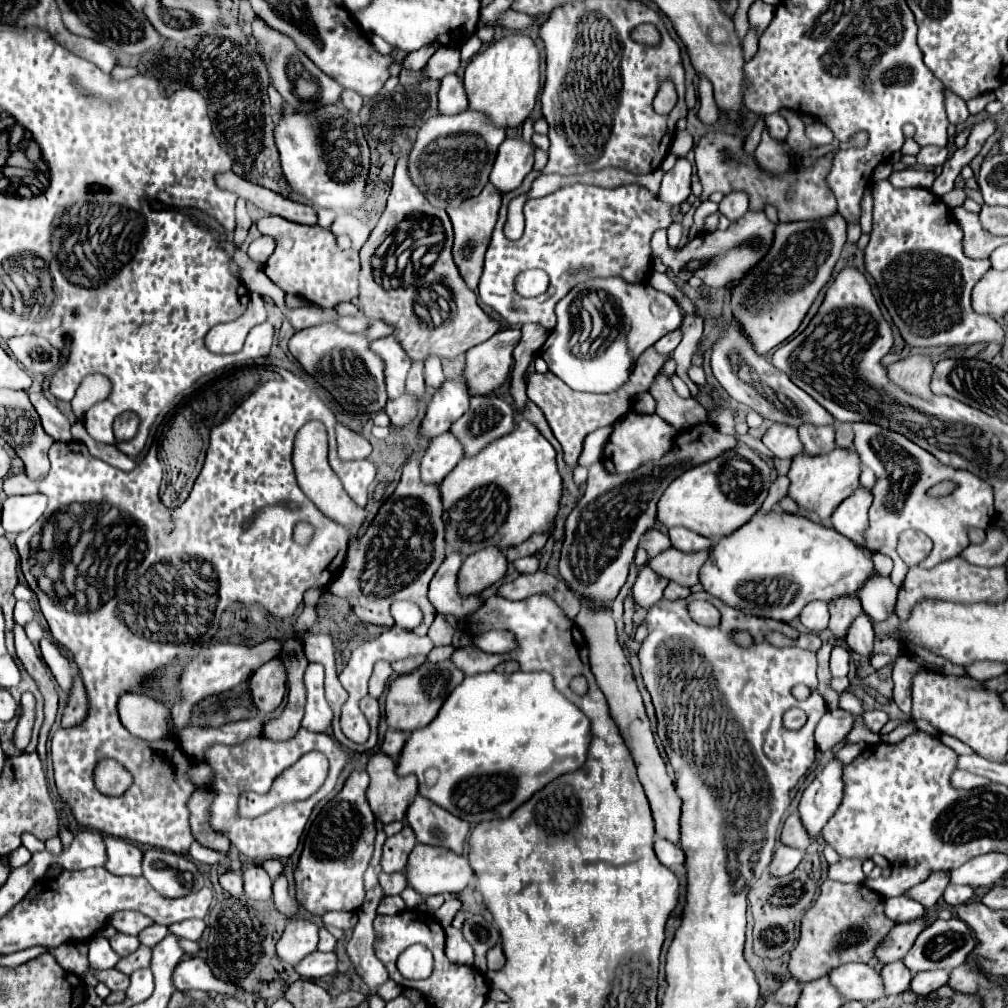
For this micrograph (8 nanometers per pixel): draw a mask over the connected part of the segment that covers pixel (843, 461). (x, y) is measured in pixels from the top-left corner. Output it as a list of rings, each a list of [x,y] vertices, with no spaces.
[[[835,449],[829,455],[797,455],[791,461],[789,469],[789,491],[787,495],[803,509],[809,513],[815,513],[823,523],[829,523],[831,513],[839,507],[839,503],[849,497],[857,487],[859,487],[859,471],[861,471],[861,461],[855,449]]]

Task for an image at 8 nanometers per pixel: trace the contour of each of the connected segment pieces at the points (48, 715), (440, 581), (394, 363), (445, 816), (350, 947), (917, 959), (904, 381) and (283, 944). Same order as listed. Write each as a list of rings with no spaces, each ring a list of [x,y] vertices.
[[[15,625],[15,649],[17,649],[17,657],[21,659],[25,671],[33,677],[33,681],[37,683],[43,699],[45,699],[45,721],[39,733],[39,743],[37,743],[37,753],[39,757],[45,761],[45,741],[47,741],[47,733],[55,721],[57,715],[57,691],[55,691],[55,681],[51,677],[51,671],[47,669],[45,661],[37,655],[35,647],[31,645],[31,641],[27,639],[25,631]]]
[[[449,553],[445,557],[443,565],[439,567],[439,571],[435,573],[435,577],[431,579],[429,601],[433,603],[437,613],[453,613],[457,617],[469,617],[473,611],[477,611],[481,607],[481,601],[477,597],[463,599],[463,597],[459,597],[459,593],[455,589],[457,571],[459,571],[463,559],[465,557],[459,553]]]
[[[393,335],[373,339],[369,343],[369,349],[377,353],[385,365],[385,387],[387,387],[387,397],[397,399],[405,391],[405,377],[411,367],[411,359],[407,353],[403,353],[403,347],[399,341],[395,341]]]
[[[417,795],[407,809],[405,821],[415,831],[419,843],[431,847],[445,847],[453,853],[463,851],[463,843],[469,833],[469,823],[437,807],[429,799]]]
[[[375,843],[375,853],[373,853],[373,857],[371,857],[371,861],[369,861],[367,871],[365,871],[365,901],[363,901],[363,905],[359,907],[359,921],[357,921],[357,925],[355,925],[355,929],[353,929],[353,935],[351,935],[349,943],[347,943],[347,955],[349,955],[349,959],[351,959],[353,967],[355,967],[357,975],[359,975],[359,977],[365,981],[365,985],[369,987],[369,995],[375,995],[375,989],[381,987],[381,985],[389,979],[385,965],[383,965],[379,959],[375,959],[375,953],[373,953],[373,949],[371,949],[371,943],[375,941],[375,939],[373,939],[373,919],[375,919],[375,915],[377,915],[377,905],[379,905],[379,901],[383,899],[383,891],[379,889],[379,883],[377,883],[377,875],[381,873],[379,859],[381,859],[381,847],[379,847],[379,843]]]
[[[951,917],[947,921],[933,921],[931,925],[927,925],[927,929],[923,929],[923,933],[919,933],[915,945],[909,949],[909,953],[903,957],[903,963],[907,969],[911,969],[911,973],[919,973],[919,971],[931,971],[931,969],[945,969],[951,971],[955,967],[959,967],[967,953],[975,947],[975,939],[971,937],[971,929],[967,923],[963,923],[959,917]]]
[[[923,355],[905,357],[905,359],[889,365],[887,375],[889,375],[891,383],[895,383],[905,393],[921,397],[925,401],[931,399],[931,395],[933,395],[929,389],[929,381],[933,375],[933,363],[929,361],[929,357],[923,357]]]
[[[297,917],[289,921],[277,943],[277,955],[295,965],[295,961],[301,961],[307,953],[317,949],[317,931],[319,927],[307,919]]]

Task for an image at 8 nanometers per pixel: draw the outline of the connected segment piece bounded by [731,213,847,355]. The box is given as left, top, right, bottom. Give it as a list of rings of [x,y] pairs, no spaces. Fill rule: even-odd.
[[[835,213],[821,221],[779,223],[767,255],[731,289],[731,313],[759,355],[797,331],[821,287],[829,281],[845,243],[845,219]]]

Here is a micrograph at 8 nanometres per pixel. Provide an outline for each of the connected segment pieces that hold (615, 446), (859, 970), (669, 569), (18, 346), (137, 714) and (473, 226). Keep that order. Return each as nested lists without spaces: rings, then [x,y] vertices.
[[[629,411],[625,417],[621,417],[613,425],[613,433],[605,445],[603,451],[603,465],[611,473],[627,473],[631,469],[637,469],[647,459],[659,459],[667,449],[671,449],[673,439],[677,435],[677,429],[663,421],[659,415],[637,415]]]
[[[865,963],[839,965],[827,977],[845,1001],[875,1001],[885,995],[883,985],[879,985],[879,971]]]
[[[669,547],[657,557],[649,559],[647,565],[667,581],[675,581],[683,587],[693,587],[699,583],[699,569],[707,561],[707,555],[709,551],[681,553],[679,549]]]
[[[21,335],[7,339],[7,345],[11,345],[13,357],[31,373],[49,375],[59,365],[59,351],[49,345],[47,339],[37,335]]]
[[[125,693],[119,699],[119,717],[131,735],[145,741],[155,741],[163,735],[175,735],[171,711],[145,695]]]
[[[487,185],[477,197],[463,201],[463,205],[459,205],[455,209],[447,209],[447,215],[449,215],[449,219],[453,223],[453,231],[455,231],[453,259],[471,289],[477,289],[477,283],[479,283],[479,277],[483,271],[483,257],[485,257],[485,251],[489,245],[493,227],[497,223],[499,207],[501,207],[501,193],[493,185]]]

